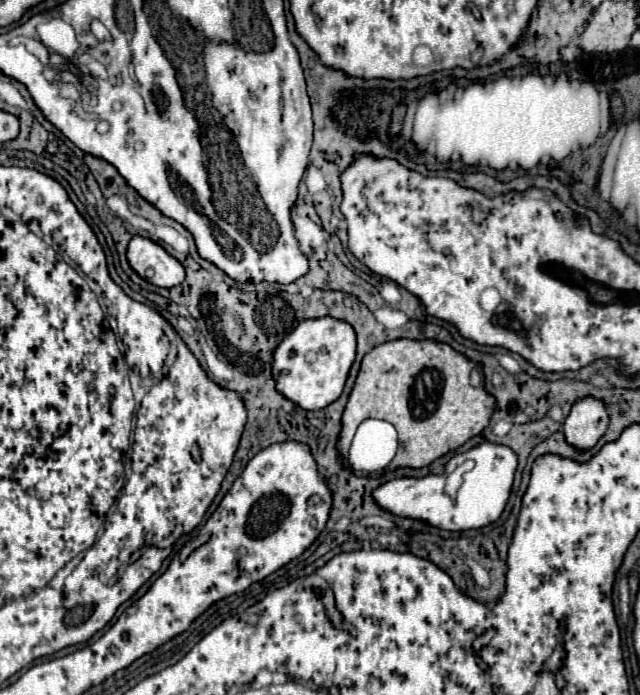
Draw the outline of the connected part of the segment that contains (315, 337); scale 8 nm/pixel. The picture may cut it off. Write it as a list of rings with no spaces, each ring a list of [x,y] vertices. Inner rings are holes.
[[[330,317],[302,321],[272,353],[276,391],[304,411],[324,409],[340,397],[354,357],[356,335],[348,323]]]

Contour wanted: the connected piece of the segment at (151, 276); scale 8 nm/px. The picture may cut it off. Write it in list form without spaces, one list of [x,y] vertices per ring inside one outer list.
[[[132,237],[126,251],[130,267],[156,287],[176,287],[184,281],[184,267],[170,257],[158,243],[146,237]]]

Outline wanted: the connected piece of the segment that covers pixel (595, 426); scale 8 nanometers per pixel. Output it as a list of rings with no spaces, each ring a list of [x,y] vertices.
[[[586,397],[574,403],[562,429],[566,441],[574,449],[588,451],[606,433],[606,427],[608,427],[606,407],[602,407],[602,401]]]

